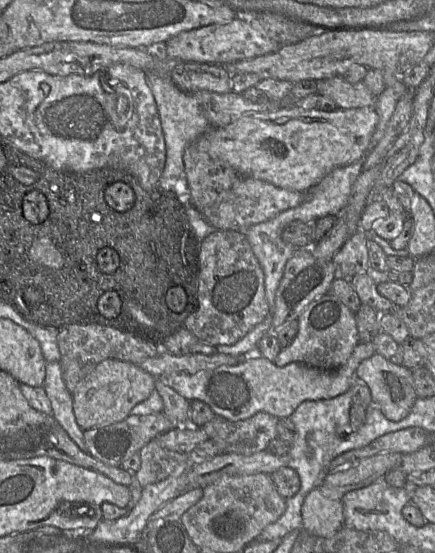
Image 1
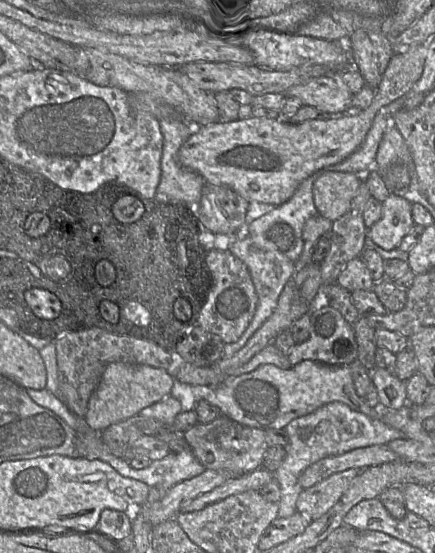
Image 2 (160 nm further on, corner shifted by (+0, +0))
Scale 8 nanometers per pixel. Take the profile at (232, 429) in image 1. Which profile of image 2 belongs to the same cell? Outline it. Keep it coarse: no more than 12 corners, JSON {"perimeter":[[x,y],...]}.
{"perimeter":[[223,414],[182,433],[206,468],[261,467],[265,430]]}

